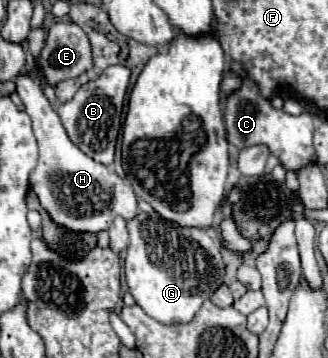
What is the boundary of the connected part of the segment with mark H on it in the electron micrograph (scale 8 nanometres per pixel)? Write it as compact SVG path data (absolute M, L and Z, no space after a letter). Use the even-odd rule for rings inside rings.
M28 75L16 77L16 91L22 97L26 113L32 119L38 141L38 163L30 173L30 187L38 195L40 205L48 211L56 225L64 225L76 233L98 233L110 227L116 215L132 219L138 211L132 185L118 177L110 167L96 163L82 153L66 135L58 113L46 99L38 81Z

